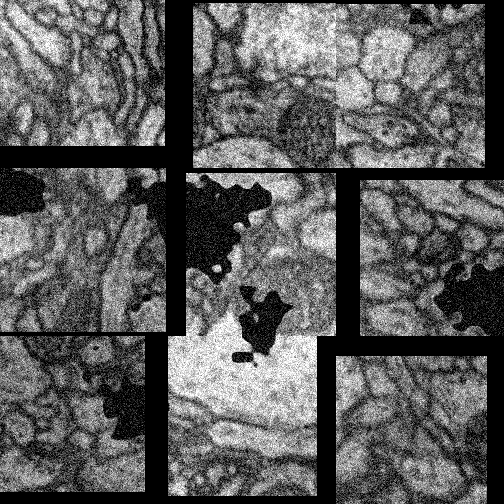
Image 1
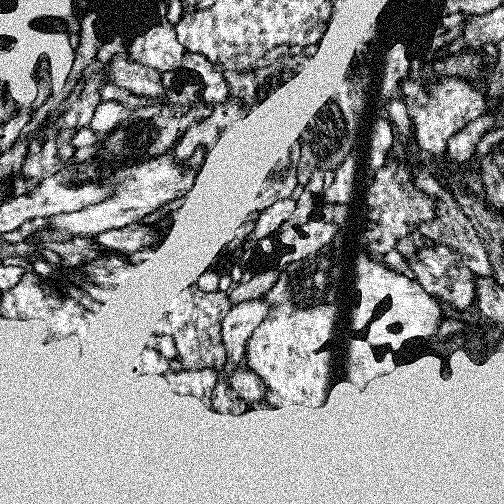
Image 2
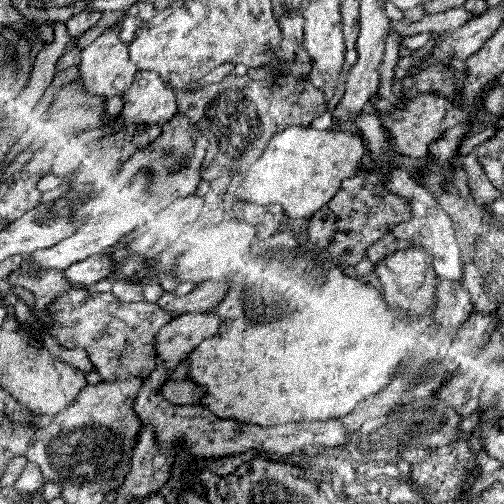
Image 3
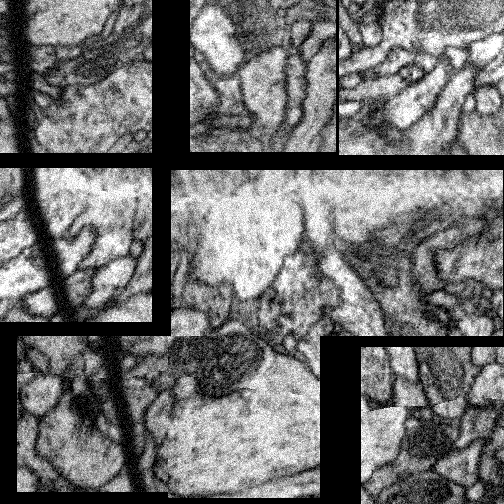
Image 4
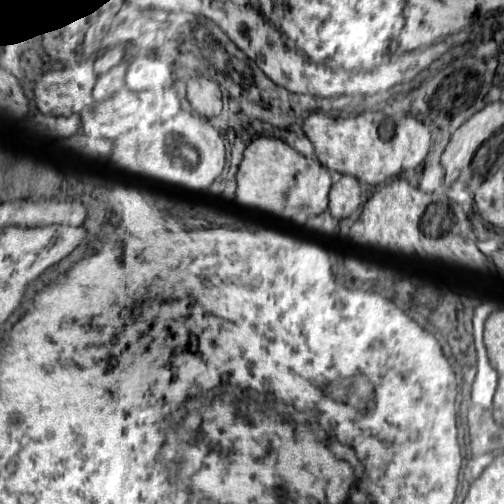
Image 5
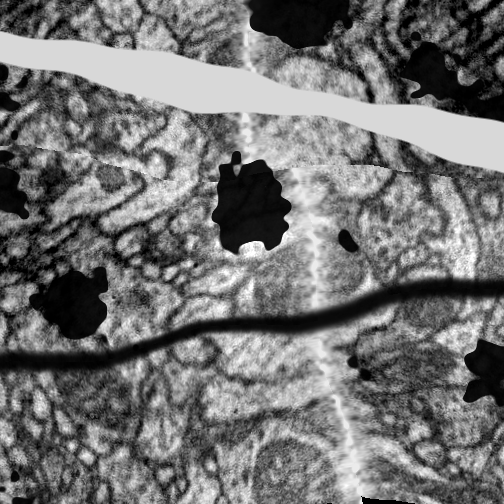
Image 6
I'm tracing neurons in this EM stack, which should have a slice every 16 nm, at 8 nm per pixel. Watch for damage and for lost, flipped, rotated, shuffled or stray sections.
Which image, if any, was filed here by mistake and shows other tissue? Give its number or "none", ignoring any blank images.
5

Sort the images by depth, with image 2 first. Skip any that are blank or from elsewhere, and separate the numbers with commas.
2, 3, 4, 6, 1

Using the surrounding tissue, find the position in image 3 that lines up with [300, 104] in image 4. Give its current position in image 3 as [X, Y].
[355, 44]

